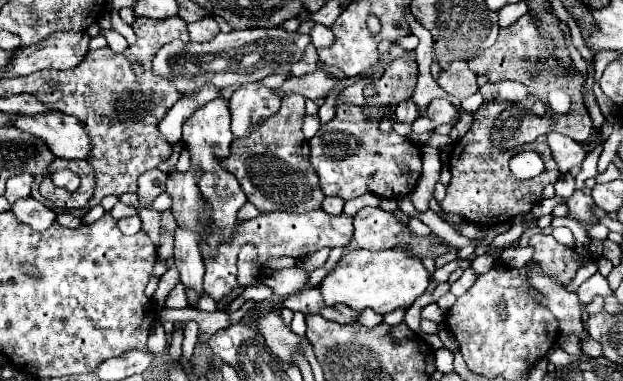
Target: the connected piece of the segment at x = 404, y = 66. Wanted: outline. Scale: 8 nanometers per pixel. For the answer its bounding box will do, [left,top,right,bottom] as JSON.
[364,50,418,118]

